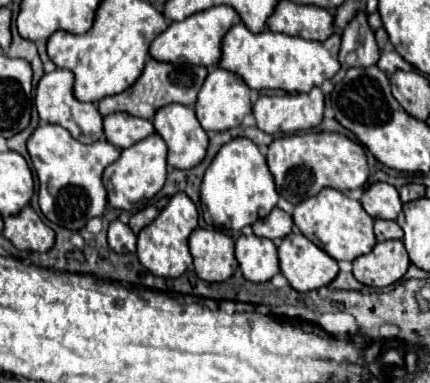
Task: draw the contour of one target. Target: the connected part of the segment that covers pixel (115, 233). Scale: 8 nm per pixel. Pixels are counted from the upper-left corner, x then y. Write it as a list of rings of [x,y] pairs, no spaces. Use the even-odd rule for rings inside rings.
[[[112,221],[108,227],[108,245],[116,253],[134,253],[136,251],[136,235],[122,221]]]

